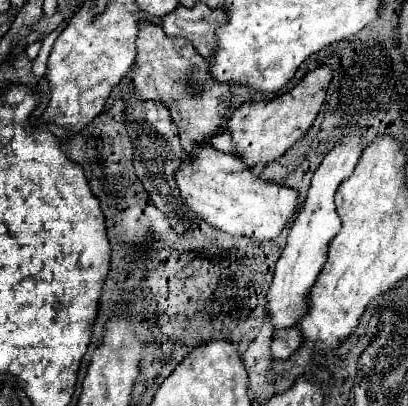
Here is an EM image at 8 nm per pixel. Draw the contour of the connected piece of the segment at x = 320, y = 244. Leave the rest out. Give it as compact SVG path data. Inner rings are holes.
M349 140L349 144L341 144L341 148L335 148L333 152L329 152L311 178L311 188L307 192L305 204L299 210L297 220L293 222L293 228L287 238L287 246L277 262L273 284L267 294L269 316L277 330L291 328L301 316L305 316L305 300L307 300L309 288L315 284L315 278L325 264L327 246L329 246L331 238L341 228L341 220L335 210L333 196L335 196L339 184L353 174L353 168L357 166L359 156L361 156L361 148L357 148L357 144L353 144L353 140Z

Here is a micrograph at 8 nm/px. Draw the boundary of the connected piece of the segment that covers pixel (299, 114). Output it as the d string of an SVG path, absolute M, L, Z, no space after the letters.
M319 66L307 72L305 78L283 96L277 96L275 100L269 102L265 100L253 104L245 102L233 112L233 116L227 120L227 130L233 138L235 154L241 158L245 168L255 168L257 164L267 166L279 160L285 154L285 150L289 150L309 130L325 100L329 82L331 82L331 68Z

